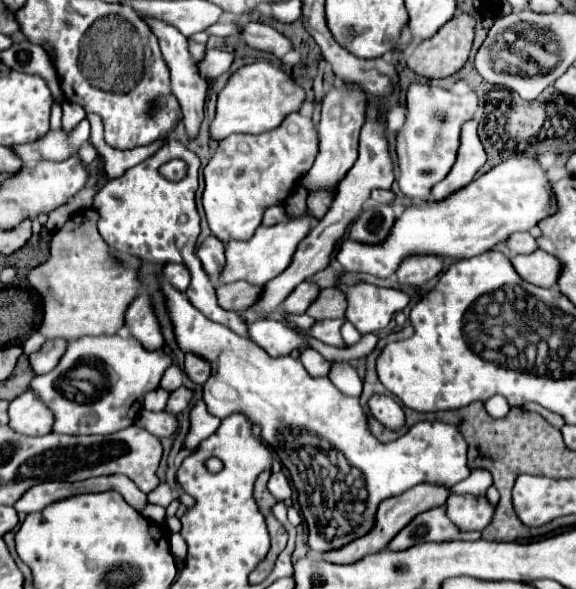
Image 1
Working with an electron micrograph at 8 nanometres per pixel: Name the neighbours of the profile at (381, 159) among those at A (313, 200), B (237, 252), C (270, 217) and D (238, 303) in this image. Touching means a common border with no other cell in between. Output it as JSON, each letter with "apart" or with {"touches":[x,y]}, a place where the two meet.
{"A":{"touches":[326,212]},"B":{"touches":[290,260]},"C":"apart","D":{"touches":[256,301]}}

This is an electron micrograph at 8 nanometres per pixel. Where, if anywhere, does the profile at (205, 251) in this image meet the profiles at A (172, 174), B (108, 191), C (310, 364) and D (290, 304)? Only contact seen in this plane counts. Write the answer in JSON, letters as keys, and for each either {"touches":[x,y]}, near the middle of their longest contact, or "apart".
{"A":"apart","B":{"touches":[202,264]},"C":"apart","D":"apart"}

